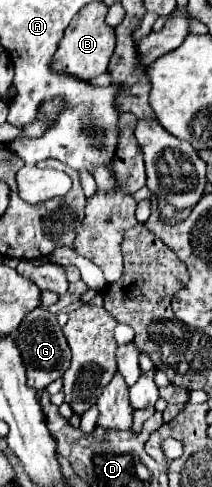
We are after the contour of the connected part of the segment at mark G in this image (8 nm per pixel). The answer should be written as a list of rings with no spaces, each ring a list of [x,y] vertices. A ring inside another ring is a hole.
[[[38,306],[30,314],[26,314],[22,324],[18,326],[16,342],[18,342],[18,348],[20,348],[22,358],[26,362],[28,386],[32,386],[36,390],[46,388],[50,382],[60,378],[68,370],[68,366],[70,366],[70,346],[66,342],[62,326],[58,324],[56,314],[48,312],[42,306]]]

